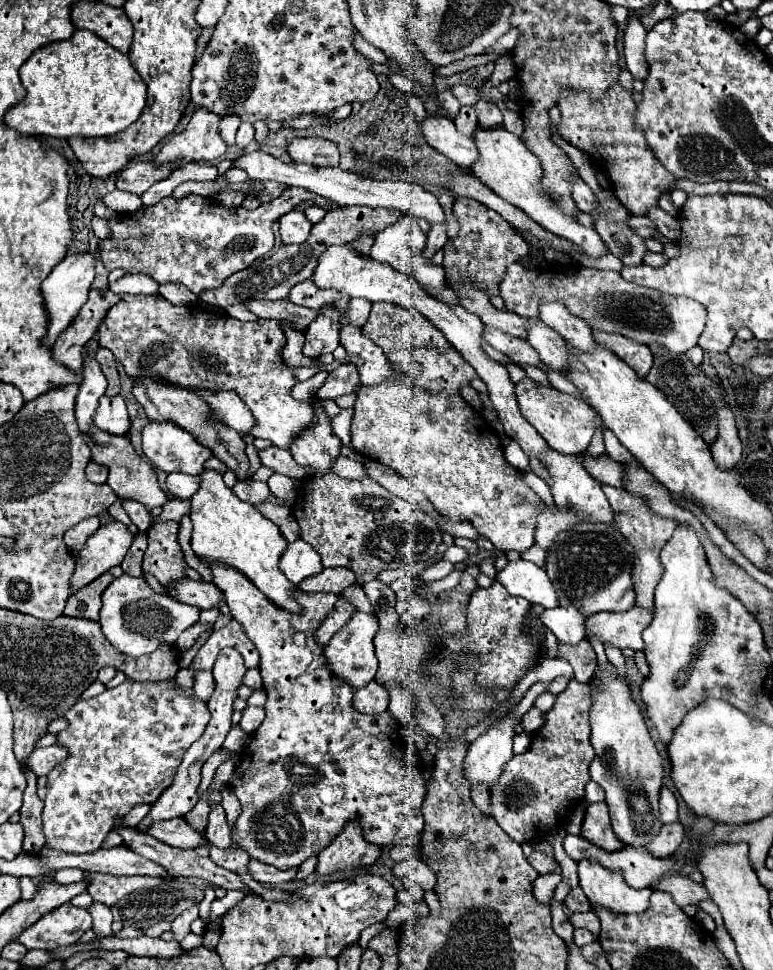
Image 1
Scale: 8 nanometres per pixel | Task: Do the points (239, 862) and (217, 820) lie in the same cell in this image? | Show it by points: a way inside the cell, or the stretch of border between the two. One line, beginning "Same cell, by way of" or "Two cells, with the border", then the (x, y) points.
Two cells, with the border (204, 830), (207, 839), (210, 840), (210, 842), (214, 844), (215, 847), (217, 847), (217, 849), (226, 849), (233, 845)

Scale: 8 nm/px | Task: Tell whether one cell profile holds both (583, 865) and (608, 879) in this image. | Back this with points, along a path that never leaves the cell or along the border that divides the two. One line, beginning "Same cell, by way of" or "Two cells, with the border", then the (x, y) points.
Same cell, by way of (592, 868)

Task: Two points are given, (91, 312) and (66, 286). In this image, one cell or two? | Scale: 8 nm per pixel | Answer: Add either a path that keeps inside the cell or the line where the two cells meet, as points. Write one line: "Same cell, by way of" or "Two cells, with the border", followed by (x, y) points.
Two cells, with the border (51, 349), (56, 343), (58, 336), (70, 324), (74, 323), (82, 306), (88, 301), (91, 289)

